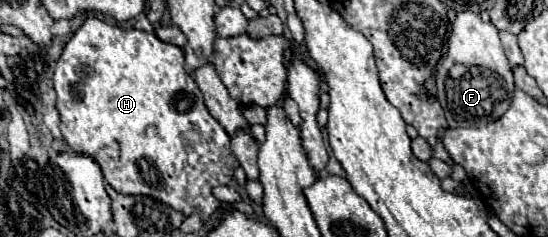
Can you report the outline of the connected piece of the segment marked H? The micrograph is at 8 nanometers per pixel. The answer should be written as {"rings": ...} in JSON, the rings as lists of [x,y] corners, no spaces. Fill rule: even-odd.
{"rings":[[[87,17],[85,23],[75,31],[71,41],[65,45],[65,49],[63,49],[63,53],[61,53],[59,61],[57,61],[57,67],[55,67],[53,85],[55,85],[55,91],[57,91],[57,109],[59,109],[59,115],[61,115],[59,129],[63,133],[63,139],[69,143],[69,147],[73,151],[87,153],[101,165],[101,171],[103,171],[107,183],[115,191],[119,191],[123,195],[149,195],[149,197],[159,199],[161,203],[173,207],[175,211],[181,211],[183,215],[199,213],[203,217],[203,221],[205,221],[205,219],[209,219],[211,213],[215,213],[215,209],[219,209],[223,205],[221,201],[217,201],[211,195],[211,189],[217,187],[217,185],[229,183],[233,179],[233,173],[239,167],[239,163],[233,157],[233,151],[229,149],[229,135],[209,115],[209,111],[207,111],[207,107],[203,103],[203,95],[201,95],[199,87],[195,85],[193,77],[189,77],[185,73],[183,65],[185,65],[185,57],[183,57],[183,51],[177,45],[165,43],[153,33],[145,33],[145,31],[139,31],[139,29],[121,29],[121,27],[113,27],[113,25],[105,23],[105,21],[101,21],[97,17]]]}

